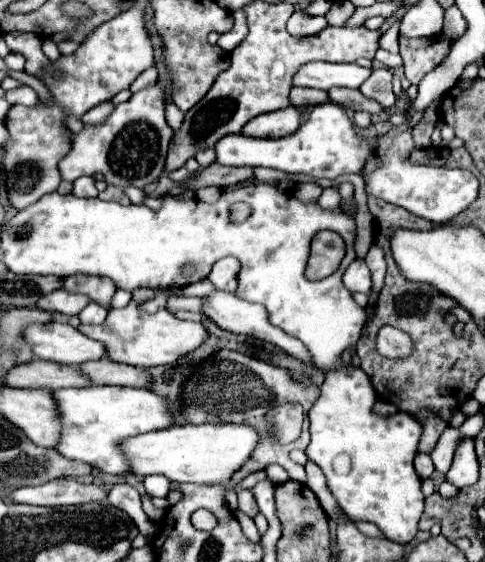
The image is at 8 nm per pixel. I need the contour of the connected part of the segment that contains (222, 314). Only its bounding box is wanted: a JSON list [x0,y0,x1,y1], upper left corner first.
[202,292,316,368]

